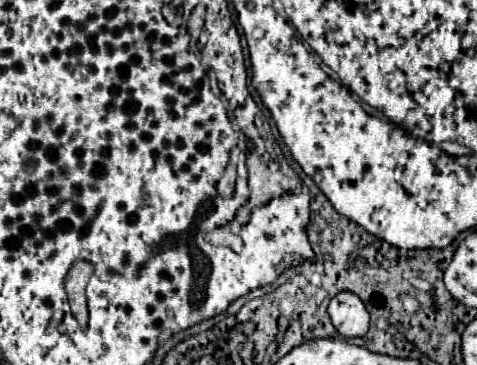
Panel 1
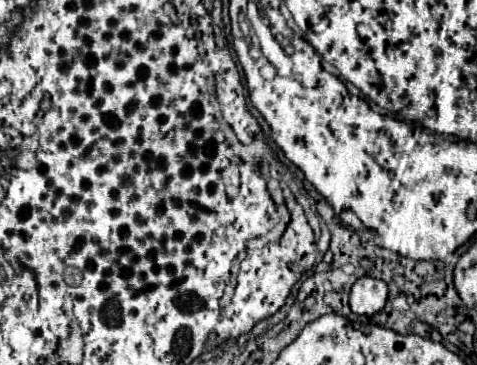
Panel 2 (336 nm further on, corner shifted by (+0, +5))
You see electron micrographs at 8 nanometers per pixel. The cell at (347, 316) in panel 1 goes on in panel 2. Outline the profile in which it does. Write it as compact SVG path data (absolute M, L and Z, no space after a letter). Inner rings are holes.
M372 276L358 278L350 290L350 308L356 314L372 316L384 308L386 300L388 300L386 282Z

